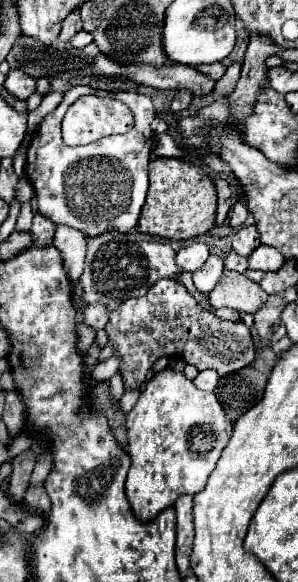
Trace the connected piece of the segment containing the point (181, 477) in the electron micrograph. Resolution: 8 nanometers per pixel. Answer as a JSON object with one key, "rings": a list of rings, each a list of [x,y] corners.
{"rings":[[[169,367],[153,375],[137,405],[129,411],[125,425],[131,455],[125,491],[141,521],[151,521],[159,511],[171,507],[177,495],[201,491],[233,431],[217,397],[199,391],[185,373]]]}

